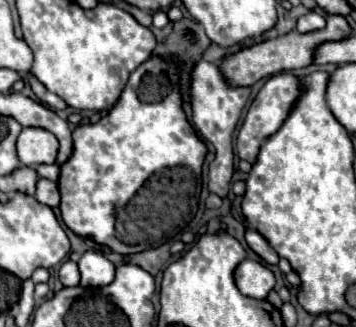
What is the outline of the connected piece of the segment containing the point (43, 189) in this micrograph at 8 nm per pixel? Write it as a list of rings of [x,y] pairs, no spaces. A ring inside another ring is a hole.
[[[39,178],[35,198],[37,198],[41,204],[47,204],[47,206],[51,206],[51,208],[59,206],[59,188],[57,188],[57,184],[51,182],[51,180]]]

